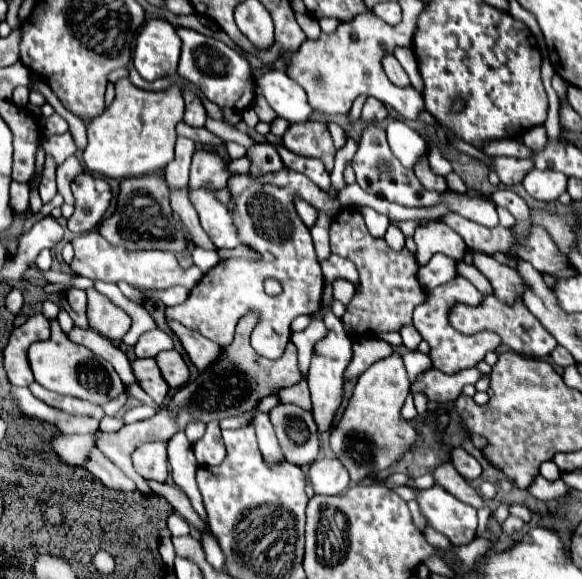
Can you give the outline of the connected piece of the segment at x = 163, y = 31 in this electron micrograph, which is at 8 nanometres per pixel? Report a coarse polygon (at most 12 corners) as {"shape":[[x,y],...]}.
{"shape":[[169,21],[139,29],[133,65],[145,81],[173,75],[179,37]]}

